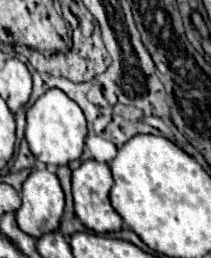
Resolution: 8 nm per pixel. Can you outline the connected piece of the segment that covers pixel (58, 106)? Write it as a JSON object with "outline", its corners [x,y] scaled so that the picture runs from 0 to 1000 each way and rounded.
{"outline":[[[237,341],[218,364],[199,364],[171,388],[171,403],[123,434],[123,543],[133,543],[142,589],[180,628],[218,643],[275,651],[370,620],[398,581],[408,519],[417,519],[408,457],[379,411],[275,341]]]}

